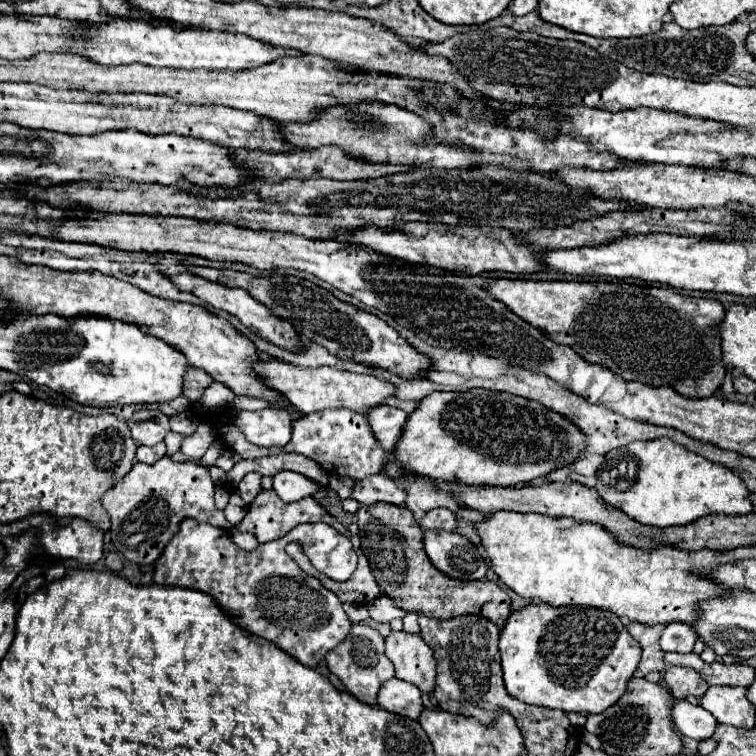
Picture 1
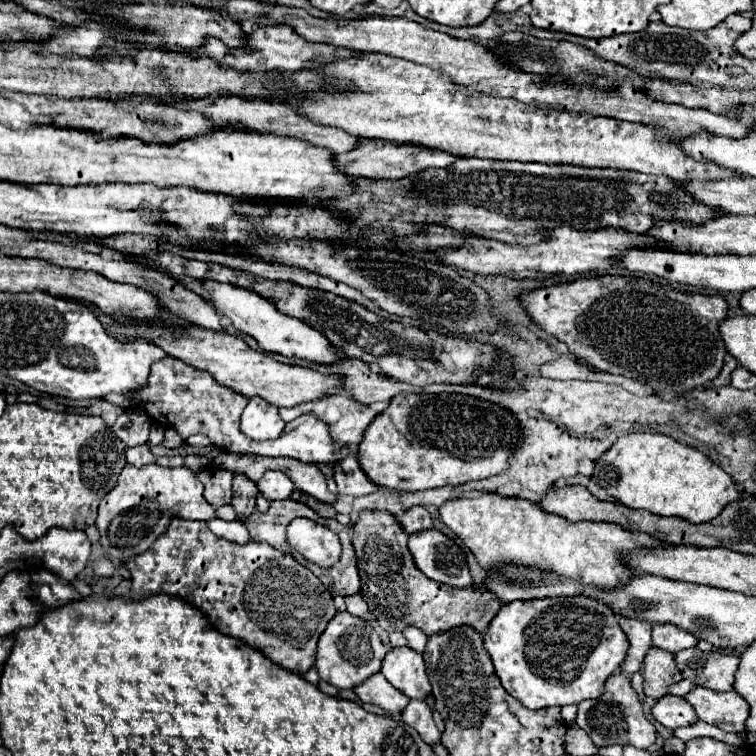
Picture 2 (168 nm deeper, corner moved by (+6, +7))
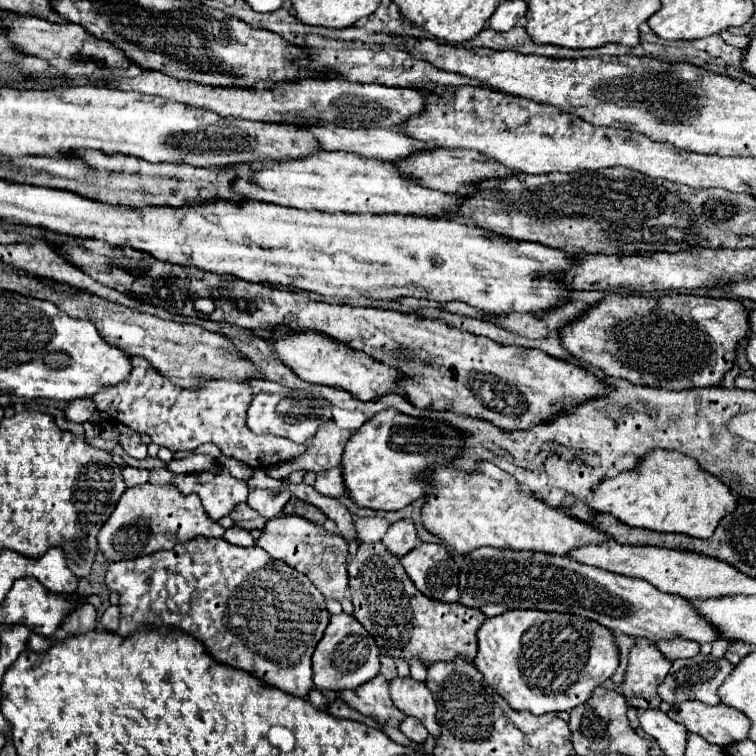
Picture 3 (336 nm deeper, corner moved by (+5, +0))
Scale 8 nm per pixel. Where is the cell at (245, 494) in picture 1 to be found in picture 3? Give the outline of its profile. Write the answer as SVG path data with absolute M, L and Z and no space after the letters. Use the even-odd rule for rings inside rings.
M245 503L237 505L235 511L231 513L231 517L233 517L235 525L245 529L245 531L253 531L253 529L261 531L265 527L265 523L267 523L267 519L263 519L257 511L251 511L251 507L247 507Z

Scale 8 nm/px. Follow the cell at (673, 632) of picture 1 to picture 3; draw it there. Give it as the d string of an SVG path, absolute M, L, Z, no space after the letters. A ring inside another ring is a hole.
M667 639L667 641L657 641L659 651L669 659L683 659L683 657L695 657L699 653L699 643L689 641L689 639Z

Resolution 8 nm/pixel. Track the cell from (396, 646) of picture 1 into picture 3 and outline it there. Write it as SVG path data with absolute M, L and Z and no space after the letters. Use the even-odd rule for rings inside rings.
M397 677L391 683L391 699L405 715L419 719L429 731L429 735L433 735L435 739L441 735L441 729L435 719L437 703L425 683L419 683L411 677L409 679Z

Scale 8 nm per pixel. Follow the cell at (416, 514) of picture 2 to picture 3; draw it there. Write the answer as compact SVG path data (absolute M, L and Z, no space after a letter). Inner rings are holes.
M409 519L397 521L389 527L389 531L383 535L381 543L387 547L387 551L395 557L405 557L415 545L417 545L417 533L415 525Z

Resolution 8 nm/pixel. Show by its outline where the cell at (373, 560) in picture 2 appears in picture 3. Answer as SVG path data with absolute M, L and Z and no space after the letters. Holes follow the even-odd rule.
M381 541L361 543L347 569L349 593L355 607L353 617L389 657L399 657L407 663L419 659L425 667L437 661L455 661L457 657L465 657L467 661L475 659L475 633L485 621L481 611L463 607L461 603L435 603L433 599L427 599L403 571L401 559L383 551Z

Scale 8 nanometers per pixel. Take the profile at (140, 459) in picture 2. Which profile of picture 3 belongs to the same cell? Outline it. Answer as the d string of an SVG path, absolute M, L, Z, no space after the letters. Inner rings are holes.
M125 467L123 469L123 479L125 479L127 487L135 487L135 485L147 483L147 477L149 477L147 469L137 469L137 467Z

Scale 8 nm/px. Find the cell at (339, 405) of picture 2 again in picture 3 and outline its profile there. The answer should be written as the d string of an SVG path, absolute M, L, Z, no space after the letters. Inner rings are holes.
M327 421L323 427L319 427L311 443L307 443L307 449L301 457L295 459L293 463L285 462L269 466L265 471L270 477L283 480L292 472L301 471L301 469L309 469L317 473L323 469L339 467L343 457L343 447L349 435L351 431L339 429L335 421Z

